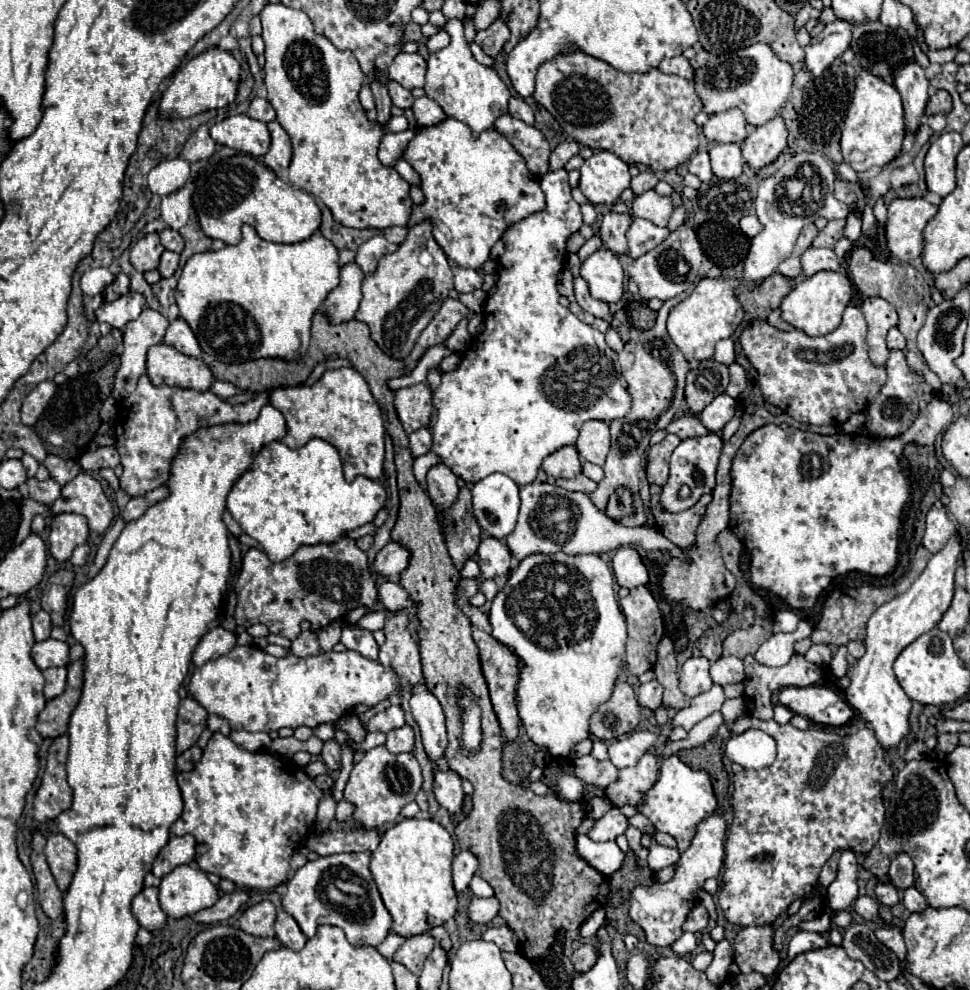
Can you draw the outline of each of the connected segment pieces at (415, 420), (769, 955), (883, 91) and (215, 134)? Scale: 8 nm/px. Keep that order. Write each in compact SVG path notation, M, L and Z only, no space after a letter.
M426 382L400 388L394 396L394 406L404 430L410 434L418 428L428 426L432 416L432 390Z
M764 924L742 928L734 938L734 962L744 974L772 974L780 962L780 954L774 948L772 926Z
M860 72L856 76L856 90L852 94L852 104L848 108L844 128L842 128L842 156L856 172L868 170L872 166L890 164L898 152L902 150L902 140L906 134L904 124L904 104L902 96L894 84L880 80L880 76L872 76L870 72Z
M246 114L228 116L210 128L214 142L230 146L250 156L264 156L270 148L270 132L264 122L252 120Z

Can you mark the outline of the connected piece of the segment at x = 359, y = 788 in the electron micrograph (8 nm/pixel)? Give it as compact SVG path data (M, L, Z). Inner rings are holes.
M376 746L364 754L364 758L352 768L350 780L344 790L344 798L356 804L354 818L366 828L384 828L384 824L396 824L400 810L416 798L422 786L420 764L412 752L392 754L386 746Z

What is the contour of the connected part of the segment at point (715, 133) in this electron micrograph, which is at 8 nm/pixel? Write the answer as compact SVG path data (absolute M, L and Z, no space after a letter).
M738 108L712 114L702 126L702 132L712 142L744 142L748 136L744 114Z

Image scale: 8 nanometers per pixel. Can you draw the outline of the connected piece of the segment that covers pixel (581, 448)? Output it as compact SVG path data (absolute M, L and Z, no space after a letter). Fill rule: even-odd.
M590 420L580 428L580 438L576 442L578 454L582 460L604 464L606 454L610 450L610 432L608 424L600 420Z

